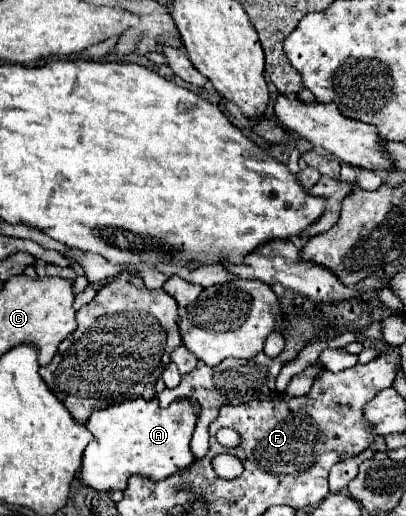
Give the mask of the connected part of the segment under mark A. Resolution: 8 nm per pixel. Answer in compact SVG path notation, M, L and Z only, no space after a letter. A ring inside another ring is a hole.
M134 399L134 401L124 401L118 405L112 405L104 411L96 411L90 415L86 427L92 433L92 441L88 443L86 451L84 451L84 459L82 459L82 471L80 471L80 479L84 485L96 489L96 491L124 491L128 477L134 473L140 473L144 477L150 479L166 479L182 469L186 469L188 465L192 465L196 461L196 457L190 451L190 437L194 433L198 421L198 413L194 409L194 405L190 401L174 401L168 407L160 407L158 399Z

